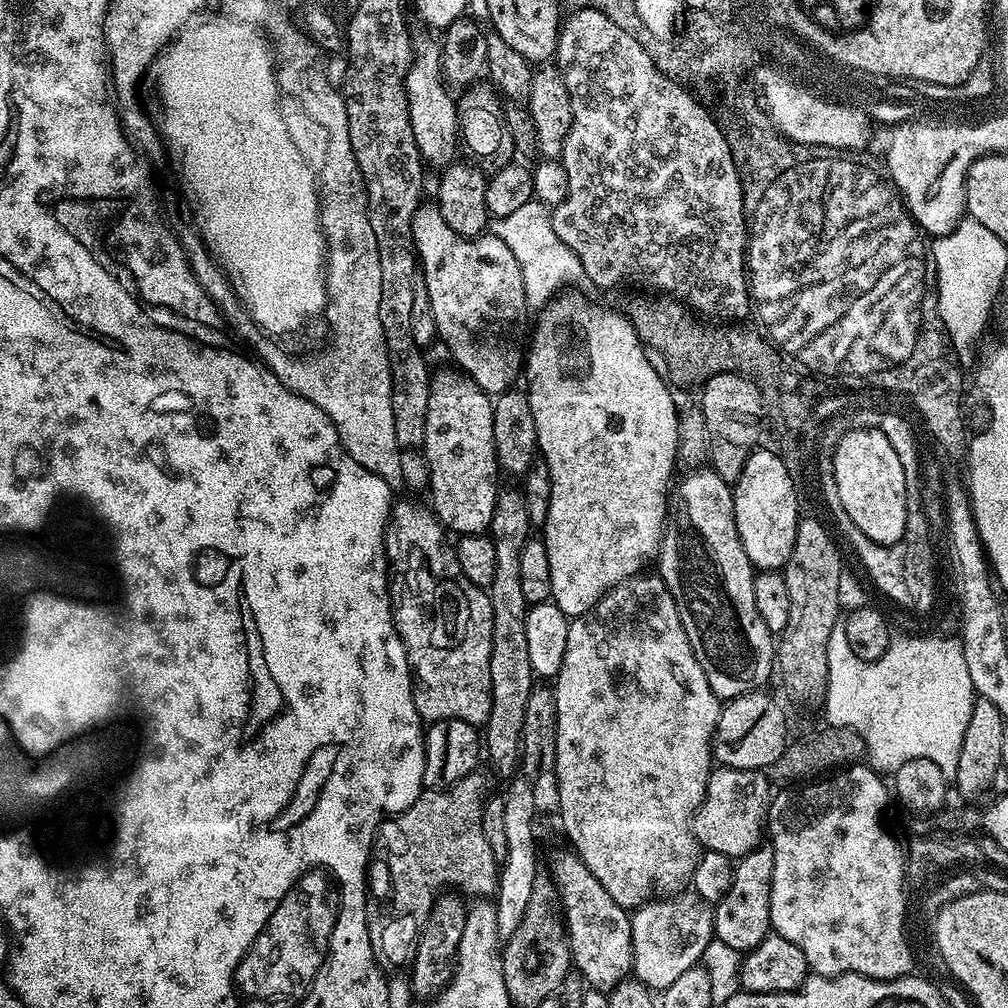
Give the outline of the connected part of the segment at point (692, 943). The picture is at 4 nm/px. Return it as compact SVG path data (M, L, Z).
M688 890L671 898L656 898L631 913L634 958L632 972L653 990L663 990L674 978L701 963L706 946L714 939L714 908Z

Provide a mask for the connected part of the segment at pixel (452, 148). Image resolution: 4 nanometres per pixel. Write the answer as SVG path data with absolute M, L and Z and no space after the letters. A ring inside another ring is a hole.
M413 59L408 75L404 77L404 85L408 95L410 126L414 130L414 142L420 151L421 161L433 168L443 169L457 159L460 117L457 101L454 96L452 100L451 94L448 93L450 88L442 75L439 59Z

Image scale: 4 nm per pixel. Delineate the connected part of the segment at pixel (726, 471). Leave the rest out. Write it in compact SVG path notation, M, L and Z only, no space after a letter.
M723 372L710 378L703 384L701 392L704 393L701 394L698 404L703 408L706 418L711 471L716 472L722 482L735 485L746 462L757 451L762 440L760 415L764 416L766 412L764 395L760 393L755 382L733 372Z

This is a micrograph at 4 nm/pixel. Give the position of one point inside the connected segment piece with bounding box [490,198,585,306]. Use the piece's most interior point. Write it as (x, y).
(545, 262)

